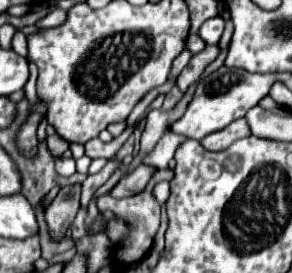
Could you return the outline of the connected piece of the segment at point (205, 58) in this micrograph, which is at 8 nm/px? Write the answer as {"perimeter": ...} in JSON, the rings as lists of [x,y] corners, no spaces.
{"perimeter":[[[207,45],[201,53],[193,55],[189,65],[181,71],[179,79],[177,79],[177,87],[181,89],[181,93],[185,93],[193,83],[199,81],[199,77],[203,75],[203,71],[219,57],[219,47],[217,45]]]}

